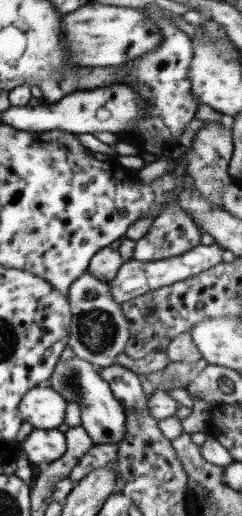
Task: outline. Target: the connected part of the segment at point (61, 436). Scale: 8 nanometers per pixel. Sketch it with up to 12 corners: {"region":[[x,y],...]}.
{"region":[[34,428],[21,443],[31,464],[67,452],[65,433]]}

